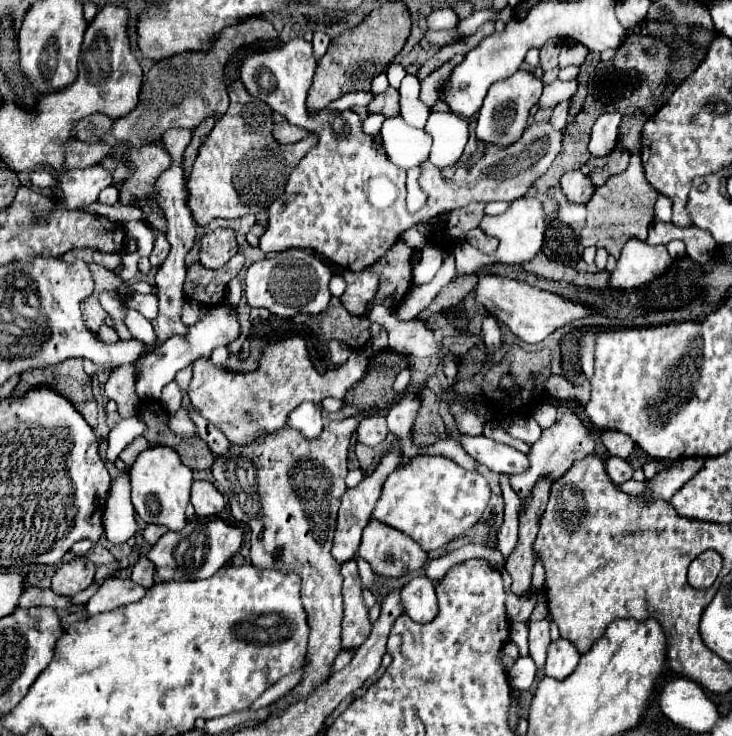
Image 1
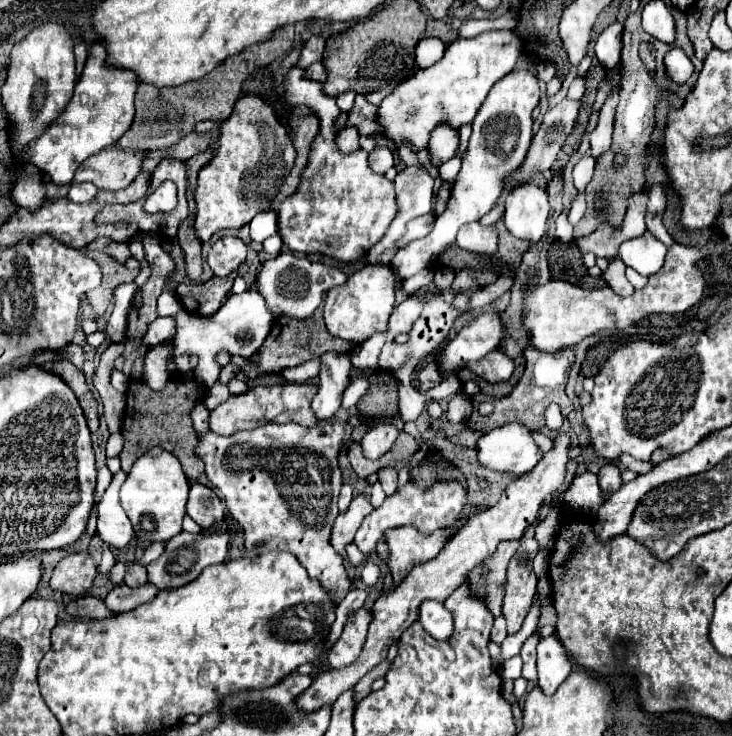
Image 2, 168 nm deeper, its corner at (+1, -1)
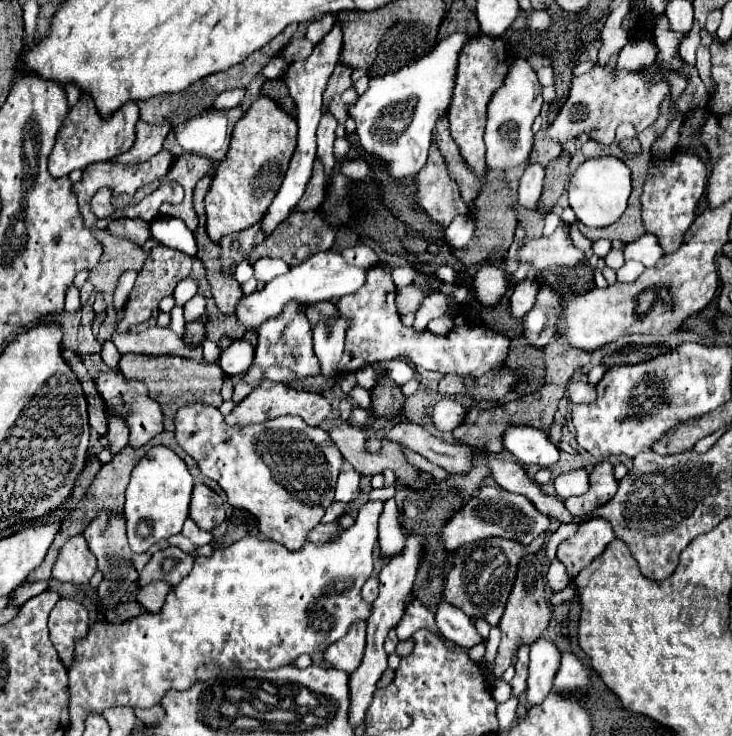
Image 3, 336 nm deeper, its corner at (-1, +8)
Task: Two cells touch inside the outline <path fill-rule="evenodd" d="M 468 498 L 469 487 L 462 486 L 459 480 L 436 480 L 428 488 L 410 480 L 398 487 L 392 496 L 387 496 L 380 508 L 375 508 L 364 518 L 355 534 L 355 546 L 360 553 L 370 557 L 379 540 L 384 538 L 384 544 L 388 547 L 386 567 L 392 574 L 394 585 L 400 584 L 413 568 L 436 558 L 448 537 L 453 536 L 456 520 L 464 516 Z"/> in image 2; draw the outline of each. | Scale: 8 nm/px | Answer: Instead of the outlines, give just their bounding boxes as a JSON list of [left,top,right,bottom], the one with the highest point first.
[[355,480,469,556],[384,526,453,585]]

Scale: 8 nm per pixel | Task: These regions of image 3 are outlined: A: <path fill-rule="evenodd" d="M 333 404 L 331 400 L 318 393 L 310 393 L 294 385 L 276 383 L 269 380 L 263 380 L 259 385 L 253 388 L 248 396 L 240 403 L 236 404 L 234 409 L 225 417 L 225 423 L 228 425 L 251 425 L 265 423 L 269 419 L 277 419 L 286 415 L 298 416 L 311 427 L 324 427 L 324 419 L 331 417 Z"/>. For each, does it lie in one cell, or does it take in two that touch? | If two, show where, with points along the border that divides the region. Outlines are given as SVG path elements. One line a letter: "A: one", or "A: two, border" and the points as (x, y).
A: one

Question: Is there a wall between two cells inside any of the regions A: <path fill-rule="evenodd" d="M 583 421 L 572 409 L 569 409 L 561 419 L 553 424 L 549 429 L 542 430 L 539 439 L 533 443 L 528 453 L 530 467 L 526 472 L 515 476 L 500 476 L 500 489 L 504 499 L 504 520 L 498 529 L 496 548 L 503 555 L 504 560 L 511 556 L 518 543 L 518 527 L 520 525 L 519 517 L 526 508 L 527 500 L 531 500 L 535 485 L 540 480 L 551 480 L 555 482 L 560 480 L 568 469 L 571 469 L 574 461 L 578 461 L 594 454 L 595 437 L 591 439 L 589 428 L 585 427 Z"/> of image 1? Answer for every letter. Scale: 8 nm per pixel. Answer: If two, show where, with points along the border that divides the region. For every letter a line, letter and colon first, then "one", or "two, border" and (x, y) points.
A: two, border (509, 476), (508, 482), (519, 499), (518, 510), (520, 513)

